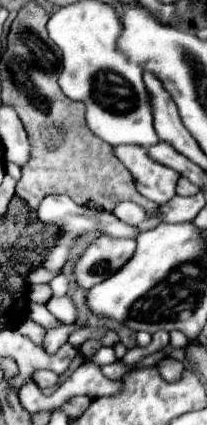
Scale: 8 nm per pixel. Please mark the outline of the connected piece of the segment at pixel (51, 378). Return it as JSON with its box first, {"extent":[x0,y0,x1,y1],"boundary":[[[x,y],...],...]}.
{"extent":[32,370,58,388],"boundary":[[[36,370],[32,374],[32,380],[38,384],[38,388],[48,388],[58,382],[58,374],[54,374],[52,370]]]}

